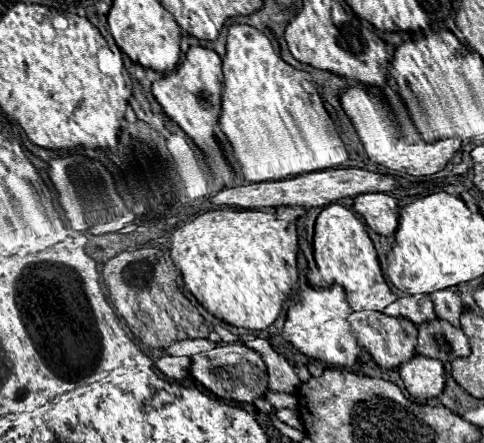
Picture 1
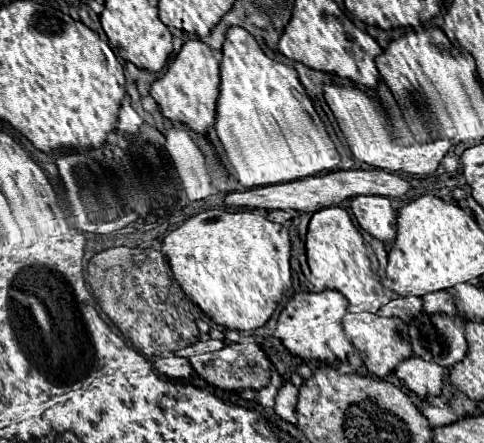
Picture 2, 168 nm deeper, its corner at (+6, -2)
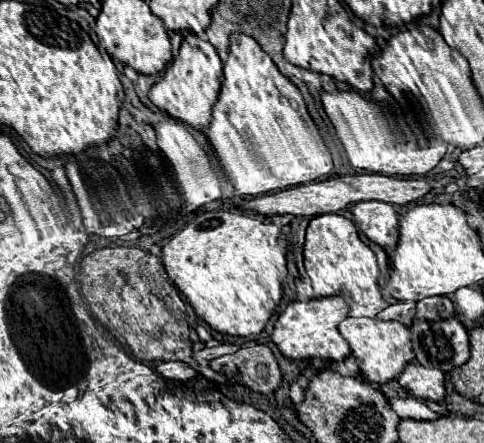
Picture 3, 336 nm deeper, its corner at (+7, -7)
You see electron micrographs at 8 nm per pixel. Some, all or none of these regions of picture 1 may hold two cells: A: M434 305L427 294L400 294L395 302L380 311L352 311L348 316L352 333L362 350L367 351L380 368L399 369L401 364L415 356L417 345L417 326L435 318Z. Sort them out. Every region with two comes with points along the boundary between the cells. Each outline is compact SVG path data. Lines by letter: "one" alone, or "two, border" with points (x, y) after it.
A: two, border (382, 313), (407, 317), (416, 326)

